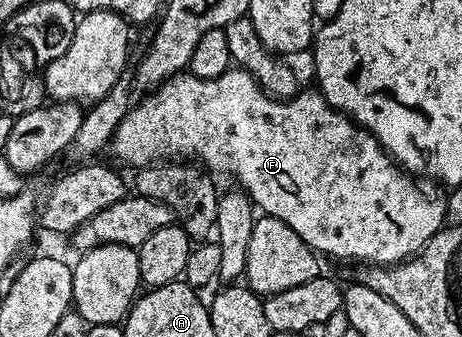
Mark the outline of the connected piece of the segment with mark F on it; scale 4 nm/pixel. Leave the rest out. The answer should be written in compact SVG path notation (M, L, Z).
M230 66L223 74L219 74L219 78L207 78L206 80L192 74L178 74L171 77L170 80L165 80L157 89L141 98L138 104L136 101L130 107L129 113L125 115L123 122L119 122L119 126L113 134L111 149L113 148L114 154L123 163L133 164L132 166L148 166L164 161L166 158L192 158L204 165L210 173L226 172L227 175L234 176L242 184L238 185L243 189L245 195L253 201L254 205L264 215L274 216L283 222L287 222L287 226L291 226L291 230L295 230L295 234L299 234L299 238L303 238L303 242L307 242L307 246L322 257L334 256L337 260L391 265L399 264L403 260L418 255L421 247L446 223L445 200L441 198L432 200L431 197L424 196L413 185L415 183L414 177L389 157L388 152L381 147L380 142L366 128L360 128L349 117L330 106L320 91L312 91L305 92L305 90L301 90L298 91L296 96L288 98L270 96L257 84L255 78L249 72L238 66Z

